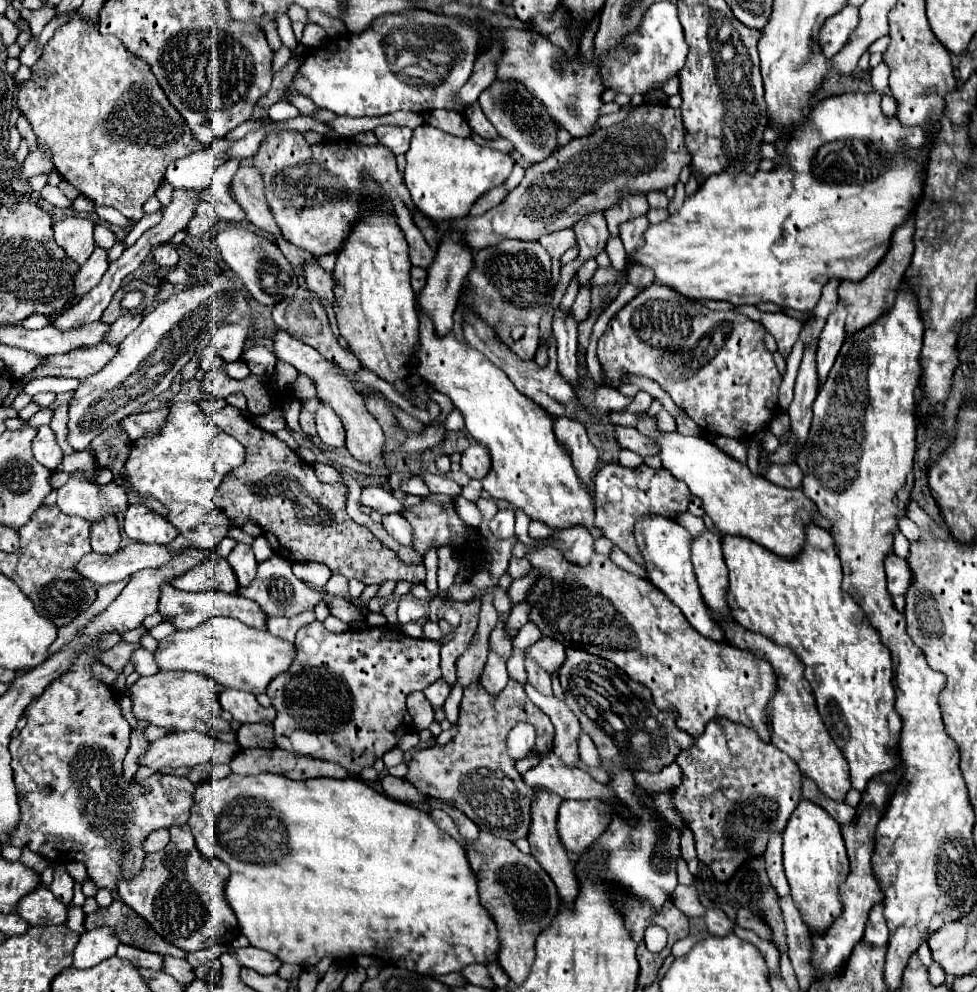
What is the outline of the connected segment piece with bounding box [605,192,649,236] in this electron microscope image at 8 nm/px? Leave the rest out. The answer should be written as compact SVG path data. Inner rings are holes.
M631 192L621 194L617 204L613 204L609 210L605 210L609 232L619 236L619 222L637 218L639 214L647 214L647 210L649 210L649 204L643 194L631 194Z

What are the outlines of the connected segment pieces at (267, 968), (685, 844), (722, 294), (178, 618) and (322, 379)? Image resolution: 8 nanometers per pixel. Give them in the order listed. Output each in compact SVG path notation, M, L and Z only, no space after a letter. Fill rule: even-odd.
M255 946L237 948L237 950L235 950L235 958L237 958L237 962L239 962L241 966L251 968L251 970L263 974L263 976L277 974L277 970L279 970L279 966L281 966L281 962L279 962L273 954L269 954L269 952L265 952L265 950L259 950L259 948L255 948Z
M686 828L681 832L681 856L685 862L691 862L693 858L697 858L694 849L693 834L690 829Z
M849 92L849 94L825 98L811 112L811 126L807 126L807 130L803 130L803 134L795 134L795 138L791 138L791 144L787 144L787 160L789 160L791 168L779 166L779 168L773 168L771 172L759 172L759 170L755 174L723 172L723 174L709 176L699 186L699 190L695 194L685 198L683 206L675 214L669 214L667 220L663 220L659 224L651 224L647 228L647 232L643 234L645 244L629 256L629 264L631 266L639 264L639 266L653 270L657 284L667 286L667 288L671 288L691 300L725 300L725 302L739 304L739 306L741 304L773 302L783 308L793 308L793 310L801 310L801 312L813 310L817 306L817 302L821 298L821 288L827 284L829 278L855 282L855 280L867 276L867 272L873 270L875 264L887 252L893 230L907 220L911 206L917 204L919 194L923 190L923 178L919 178L919 174L915 174L915 166L905 166L903 154L899 154L899 142L903 140L903 142L907 142L907 146L923 146L923 142L927 140L927 138L923 138L923 130L903 130L903 126L899 126L899 120L895 116L889 118L881 112L879 104L881 104L879 92L871 92L871 94Z
M165 584L161 588L161 598L159 598L159 608L157 610L163 616L163 620L169 620L179 630L195 628L195 626L203 624L205 620L209 620L213 616L231 616L231 618L241 620L247 626L265 630L263 618L267 618L267 614L263 610L259 610L259 606L255 606L255 602L251 602L251 600L239 596L239 594L223 594L223 592L217 592L217 590L209 590L209 592L179 592L171 584Z
M277 328L277 334L275 334L275 354L279 360L283 362L289 362L291 366L295 366L301 374L307 374L309 378L315 380L315 386L317 386L317 396L323 398L323 402L327 402L337 414L343 423L346 432L346 447L350 454L357 460L363 463L370 464L372 472L370 473L372 484L375 486L381 486L385 490L391 490L387 484L385 484L385 478L387 478L387 472L385 469L383 446L385 445L385 436L379 426L375 426L375 418L371 418L367 408L363 406L363 400L359 398L359 394L355 394L355 390L351 390L351 386L347 386L347 380L345 376L339 376L339 368L333 366L331 362L327 362L319 352L315 352L311 346L307 346L305 342L301 340L295 340L293 336L289 336L287 332L279 330Z

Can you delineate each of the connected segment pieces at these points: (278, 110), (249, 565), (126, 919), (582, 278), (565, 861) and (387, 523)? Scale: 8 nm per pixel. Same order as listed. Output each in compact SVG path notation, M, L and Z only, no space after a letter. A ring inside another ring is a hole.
M288 101L277 102L268 111L268 117L273 121L285 121L299 115L297 108Z
M237 544L231 554L227 556L227 562L231 564L231 568L235 570L237 574L237 580L239 580L239 586L247 586L253 578L255 578L255 572L257 572L257 562L255 562L255 556L251 554L251 546L249 544Z
M115 898L109 908L99 908L97 912L85 916L87 930L97 928L97 926L113 928L123 944L131 944L135 948L143 948L147 952L155 952L161 956L169 954L169 956L185 958L183 950L175 950L175 946L167 946L167 942L163 942L163 938L159 938L147 926L147 922L143 922L143 918L135 914L135 910L125 906L125 902L121 902L119 898Z
M590 258L583 263L583 265L577 271L577 276L579 278L580 286L585 286L585 284L589 284L595 270L597 270L598 265L596 263L595 258Z
M537 788L535 796L533 796L533 802L531 802L531 828L529 828L529 844L531 844L531 854L537 858L537 862L547 870L547 874L551 874L551 880L555 882L561 898L565 902L573 902L573 896L577 894L577 878L573 874L573 866L575 866L575 860L573 856L569 856L557 836L557 810L559 810L559 804L563 802L561 796L557 796L555 792L547 790L547 788Z
M389 514L383 518L383 528L405 548L415 550L415 536L411 524L401 516L401 514Z

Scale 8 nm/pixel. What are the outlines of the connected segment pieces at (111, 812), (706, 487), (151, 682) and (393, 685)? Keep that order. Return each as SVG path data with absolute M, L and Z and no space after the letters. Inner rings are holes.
M112 631L104 634L97 644L77 654L77 662L73 662L73 666L63 672L63 676L55 678L43 690L43 694L25 708L27 724L9 744L9 752L13 756L11 768L21 808L21 826L13 834L13 846L27 846L49 862L83 862L95 886L109 888L113 894L117 894L117 876L133 876L141 870L145 854L141 850L141 842L151 830L187 822L195 792L195 784L191 784L187 778L161 772L155 772L141 784L127 784L121 780L121 764L129 748L131 726L121 716L121 708L115 702L115 692L101 680L91 680L91 666L95 664L95 654L99 650L115 646L117 642L119 634ZM45 786L51 786L47 794Z
M647 412L637 414L635 428L651 438L659 446L659 458L663 468L677 480L685 482L693 496L701 498L705 514L713 520L721 534L735 534L751 538L779 556L799 554L805 534L803 526L811 522L811 500L803 494L803 488L783 488L763 476L751 474L751 470L719 450L715 444L701 436L683 436L679 432L663 432L657 426L655 416Z
M157 672L153 676L141 676L131 688L131 712L137 720L153 726L167 728L171 732L211 732L209 718L221 714L219 706L221 686L203 674L193 672Z
M319 620L303 626L299 632L297 632L297 640L295 640L295 658L291 662L291 666L281 672L279 676L275 676L271 680L271 684L267 686L267 696L273 700L273 708L277 710L277 718L273 722L273 728L275 728L275 744L287 752L293 752L297 756L311 756L311 758L319 758L319 760L329 760L329 762L337 762L341 764L349 776L357 776L365 766L373 766L373 762L377 758L381 758L387 750L395 748L397 740L407 734L407 732L413 732L415 726L413 726L413 720L405 708L405 698L415 692L415 690L425 690L427 686L431 686L435 680L441 678L441 670L439 670L439 648L441 648L441 642L433 642L433 640L417 640L417 638L409 638L405 636L401 630L393 628L389 630L387 626L381 626L381 628L365 628L365 630L347 630L343 634L333 634L329 632Z

